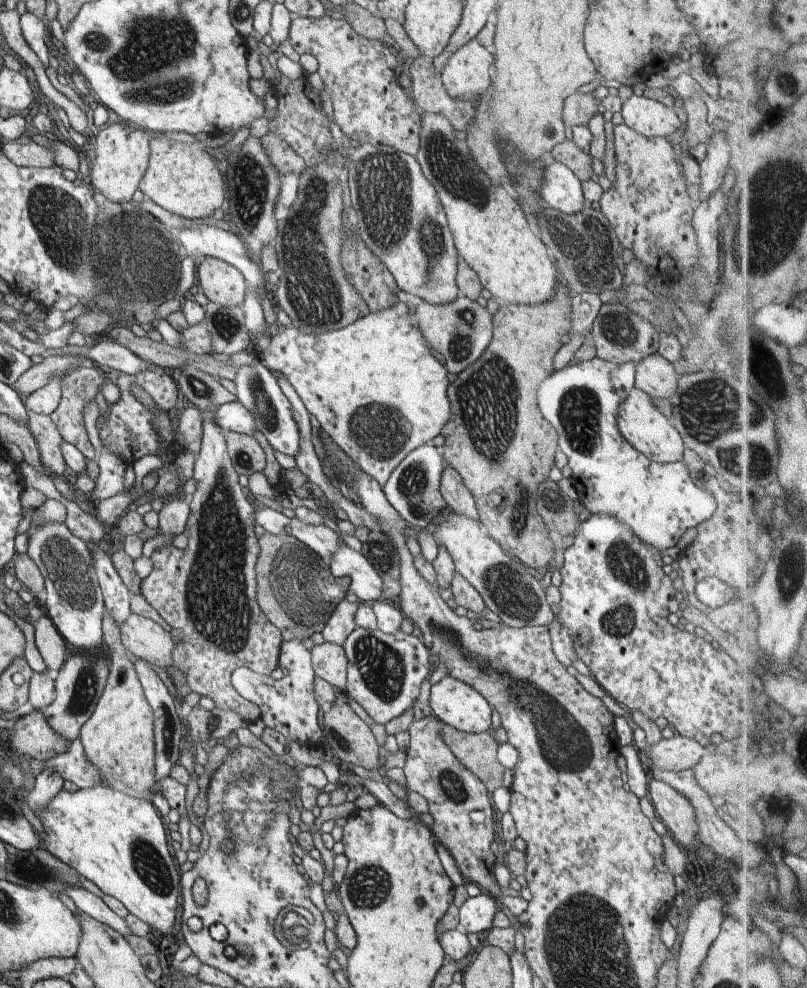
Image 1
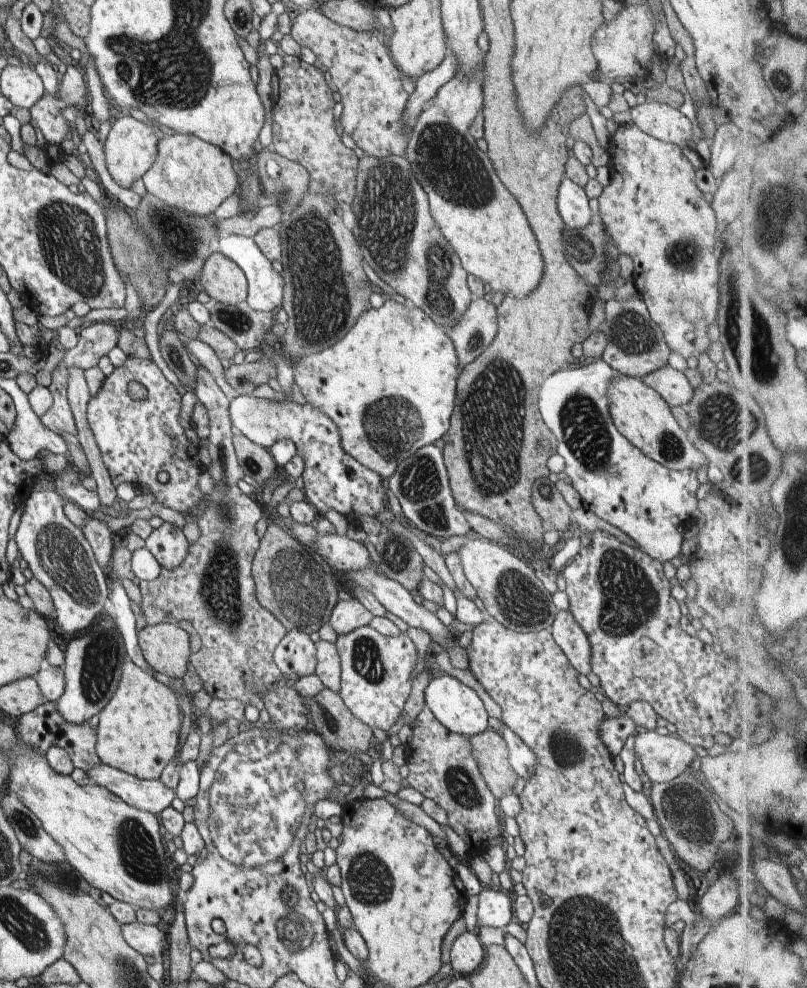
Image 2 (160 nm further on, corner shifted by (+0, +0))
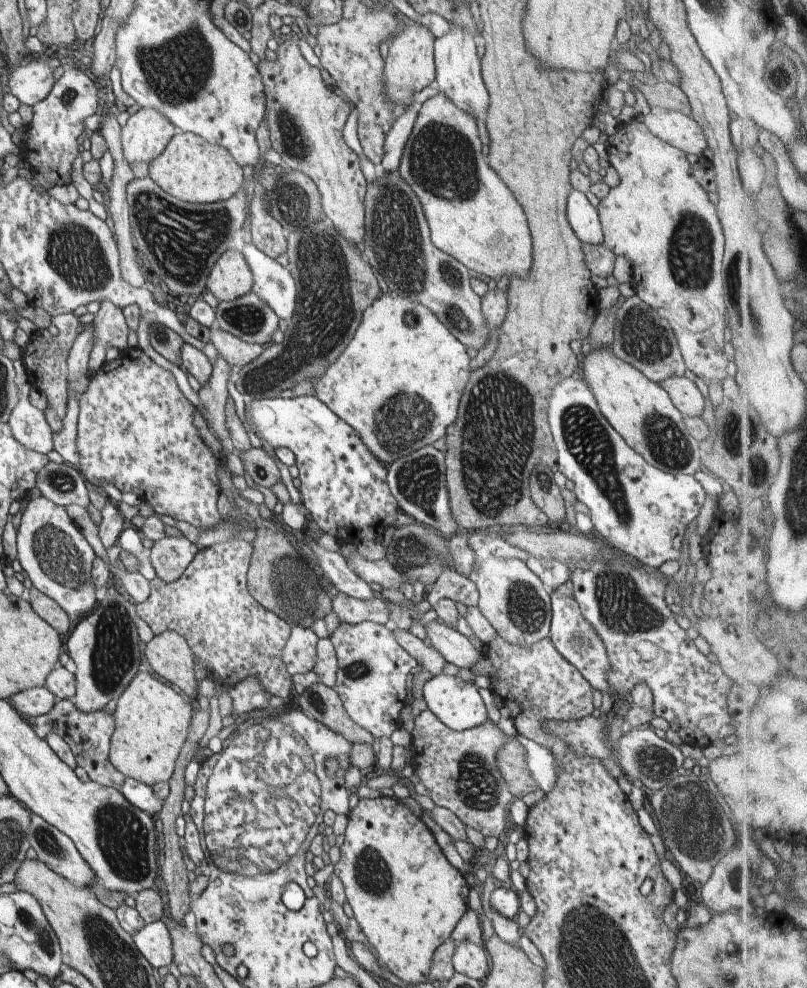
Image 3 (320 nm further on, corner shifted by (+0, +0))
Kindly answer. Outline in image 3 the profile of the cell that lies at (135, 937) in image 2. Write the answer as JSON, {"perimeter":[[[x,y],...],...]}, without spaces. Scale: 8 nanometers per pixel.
{"perimeter":[[[164,922],[147,923],[133,936],[136,948],[157,970],[173,962],[174,946],[171,934]]]}

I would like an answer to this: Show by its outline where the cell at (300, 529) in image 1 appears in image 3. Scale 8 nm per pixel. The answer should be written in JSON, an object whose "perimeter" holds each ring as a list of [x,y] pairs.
{"perimeter":[[[356,553],[346,560],[348,560],[348,564],[352,570],[369,584],[376,582],[376,584],[380,584],[382,588],[400,590],[404,584],[410,583],[407,576],[399,572],[386,558],[371,561]]]}

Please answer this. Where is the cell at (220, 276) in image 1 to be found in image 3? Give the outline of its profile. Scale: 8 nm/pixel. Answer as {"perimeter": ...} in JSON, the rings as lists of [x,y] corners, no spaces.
{"perimeter":[[[228,249],[213,266],[207,290],[218,302],[233,301],[251,291],[253,274],[245,256],[237,249]]]}

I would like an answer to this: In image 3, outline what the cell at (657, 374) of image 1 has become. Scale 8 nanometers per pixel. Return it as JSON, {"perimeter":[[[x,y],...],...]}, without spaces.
{"perimeter":[[[670,377],[660,383],[674,406],[686,417],[706,416],[703,387],[696,386],[687,377]]]}

